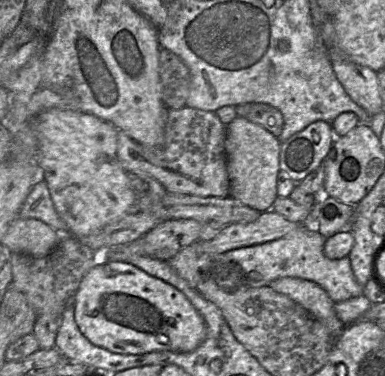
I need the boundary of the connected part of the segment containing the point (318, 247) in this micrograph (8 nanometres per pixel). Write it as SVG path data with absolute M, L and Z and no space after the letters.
M303 226L277 240L227 251L225 252L225 258L237 263L242 268L248 284L252 287L269 286L272 281L282 277L296 277L319 284L335 303L363 295L364 287L355 279L349 256L341 259L329 259L324 254L325 241L326 237L318 231L311 231Z

